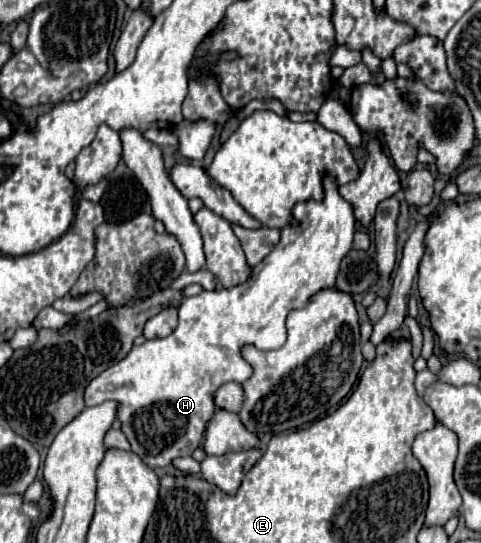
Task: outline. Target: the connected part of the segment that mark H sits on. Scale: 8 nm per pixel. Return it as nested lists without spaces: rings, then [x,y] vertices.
[[[332,177],[324,179],[324,201],[308,201],[296,205],[292,215],[298,219],[296,227],[282,229],[280,243],[264,257],[256,267],[252,267],[246,283],[230,287],[230,289],[214,289],[202,291],[196,297],[186,297],[178,307],[178,327],[174,333],[162,339],[150,339],[140,347],[132,347],[132,351],[116,365],[108,367],[100,375],[96,375],[88,387],[84,389],[84,403],[90,407],[94,403],[116,401],[116,417],[120,421],[120,429],[126,435],[132,451],[148,465],[148,467],[166,467],[176,457],[188,457],[200,445],[206,423],[212,419],[216,411],[214,391],[228,381],[244,383],[252,375],[252,367],[242,357],[244,345],[254,345],[256,349],[278,349],[286,341],[286,315],[292,309],[304,307],[308,297],[312,297],[322,287],[332,287],[336,283],[336,275],[340,271],[340,261],[352,247],[352,235],[356,227],[356,219],[348,201],[344,201],[338,193],[338,185]]]

